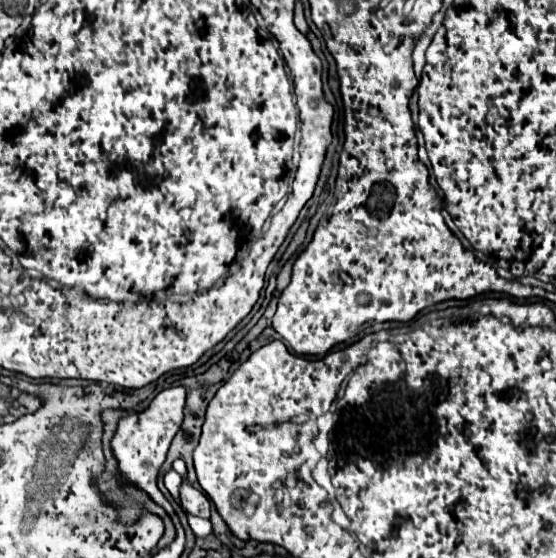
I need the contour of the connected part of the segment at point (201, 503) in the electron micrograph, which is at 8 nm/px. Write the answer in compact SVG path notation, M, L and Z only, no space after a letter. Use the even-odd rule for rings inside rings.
M187 480L181 482L179 486L179 498L181 498L181 506L185 508L185 512L199 516L199 518L209 518L209 500L207 496L193 488Z

